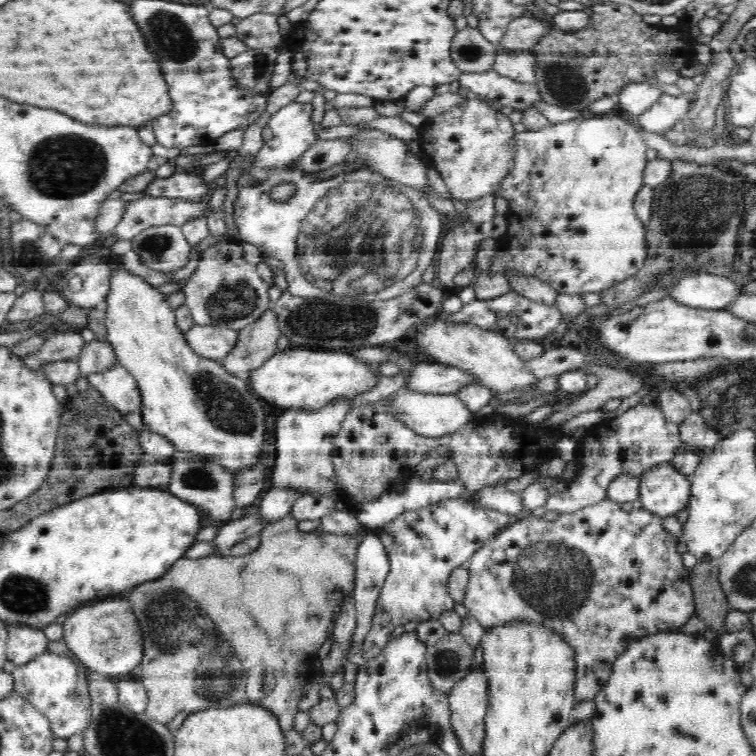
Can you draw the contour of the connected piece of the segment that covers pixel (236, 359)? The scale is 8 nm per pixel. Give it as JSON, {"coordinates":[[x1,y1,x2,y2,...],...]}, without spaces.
{"coordinates":[[274,302,270,304,256,322,238,330,236,346,223,358,222,366,236,378,248,381,250,374,278,350,276,341,282,334,273,311]]}

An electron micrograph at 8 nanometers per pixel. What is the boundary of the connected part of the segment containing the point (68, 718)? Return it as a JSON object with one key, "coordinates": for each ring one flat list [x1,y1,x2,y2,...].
{"coordinates":[[51,651,42,652,27,664,17,666,11,673,14,691,21,694,38,712,49,720,54,737,66,741,82,733,91,720,91,696,87,676,72,658]]}

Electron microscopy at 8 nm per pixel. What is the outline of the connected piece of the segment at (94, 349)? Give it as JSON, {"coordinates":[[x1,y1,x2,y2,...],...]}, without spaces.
{"coordinates":[[98,340,86,342,76,361,80,371,86,377,104,372,104,370,110,370,115,363,118,363,117,356,110,343]]}

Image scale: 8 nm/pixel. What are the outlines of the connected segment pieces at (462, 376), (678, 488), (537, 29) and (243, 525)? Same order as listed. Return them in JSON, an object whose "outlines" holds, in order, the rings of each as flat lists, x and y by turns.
{"outlines":[[[418,362,414,364,404,387,412,391,428,394,458,394,464,386,476,383,474,375,437,362]],[[671,463,658,464,638,477,640,481,640,496,637,505,643,507,660,518,676,516,680,510,686,509,692,492,690,479,678,472]],[[530,13,525,14,508,24,506,34,497,43,497,48,510,51,530,49,538,44,538,40,542,40,542,36,547,31,547,28,536,17]],[[258,514,240,516,239,518,233,517,218,530,216,538,212,540,216,554,225,554,234,544,238,544,250,536,259,535,266,524,268,522,264,522]]]}

